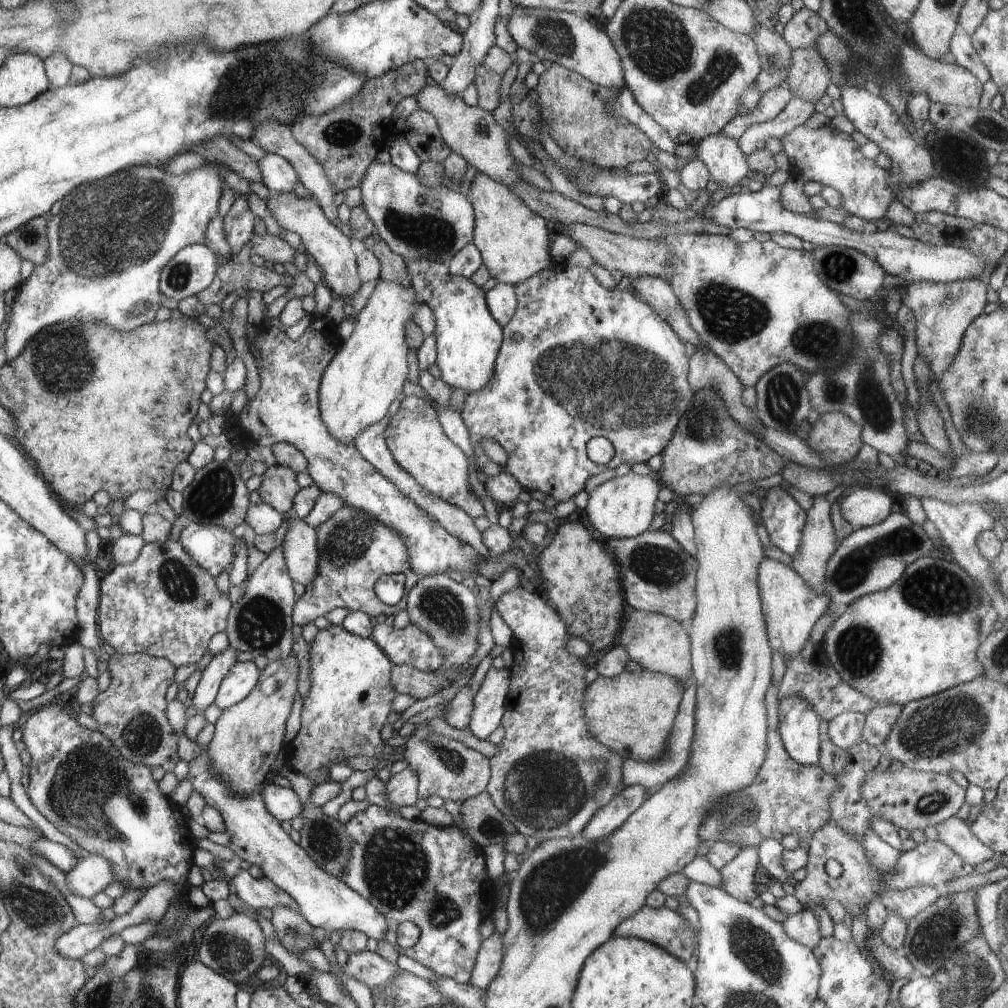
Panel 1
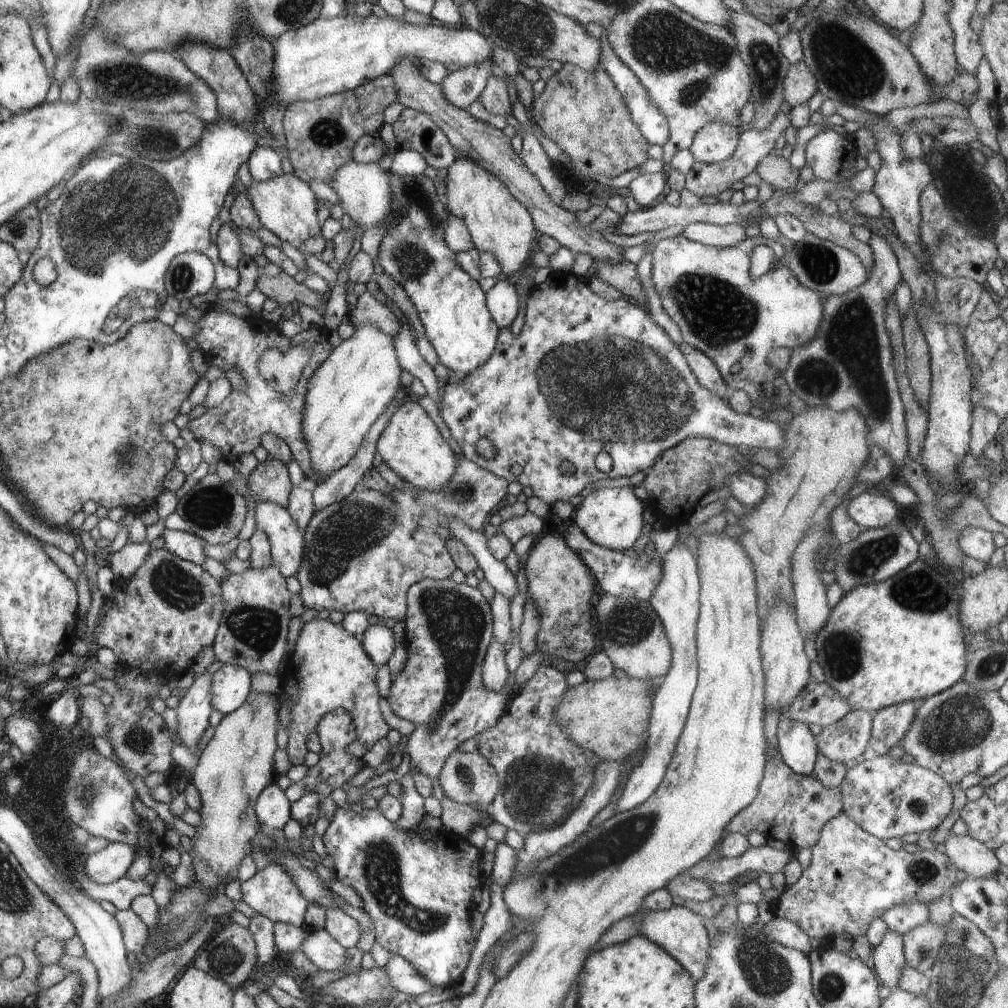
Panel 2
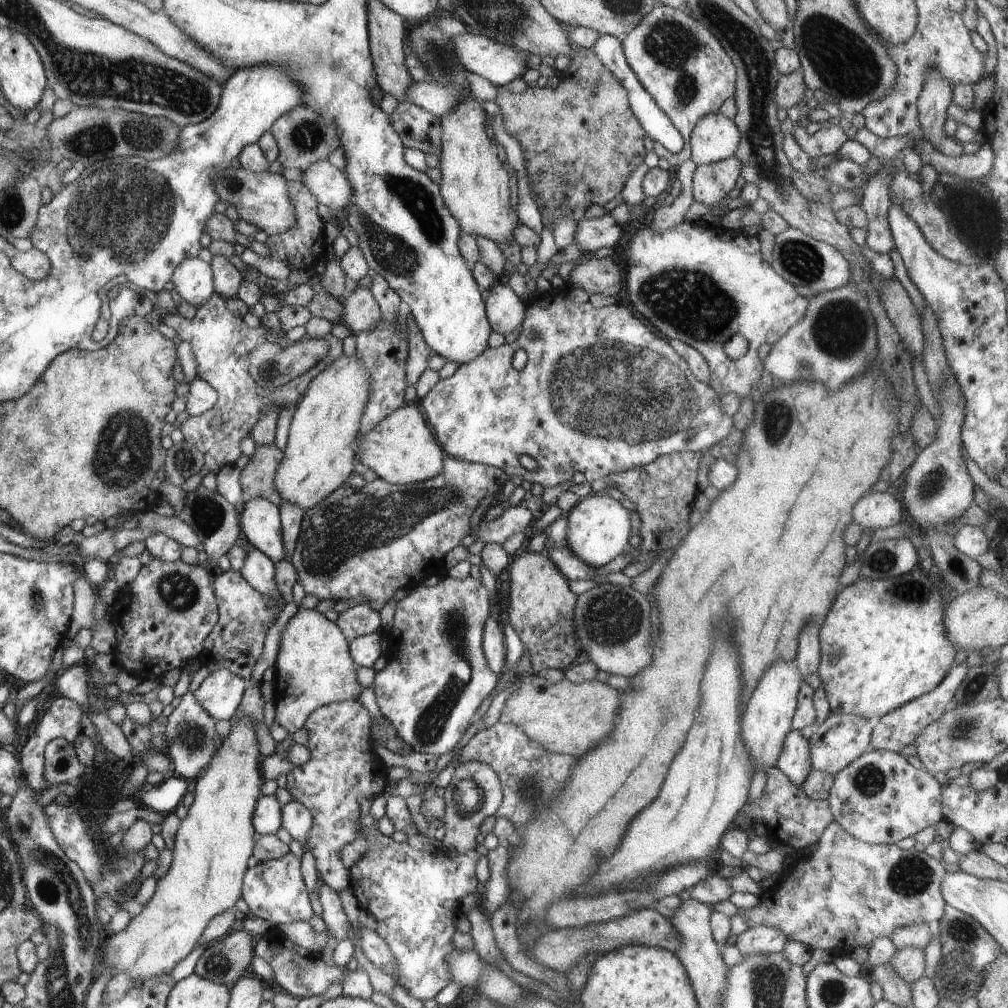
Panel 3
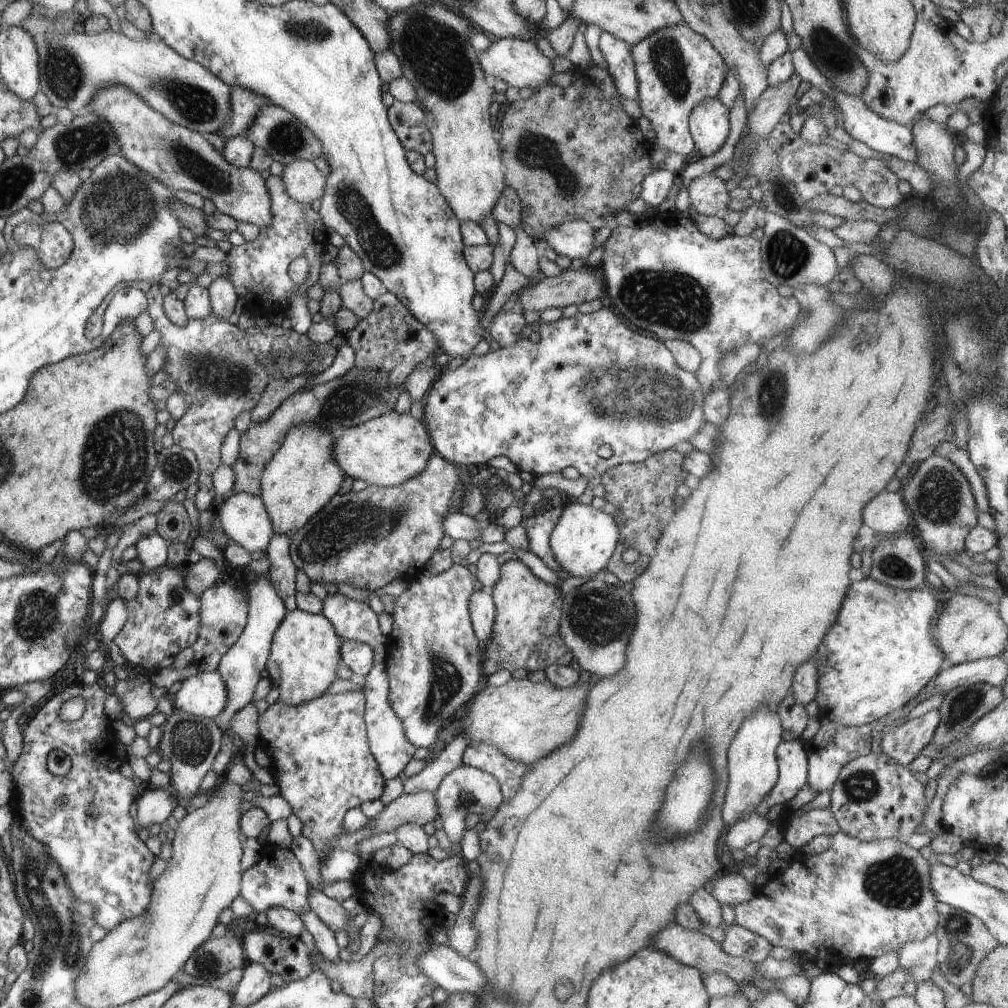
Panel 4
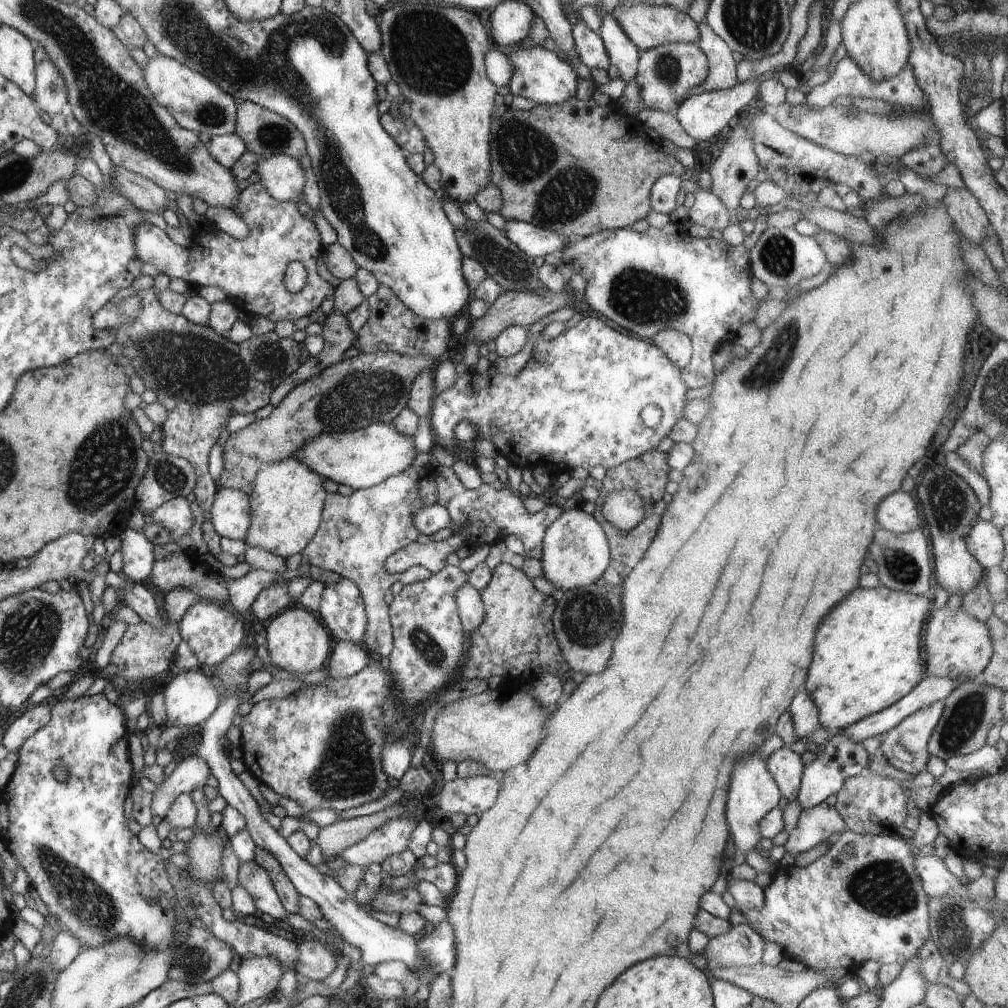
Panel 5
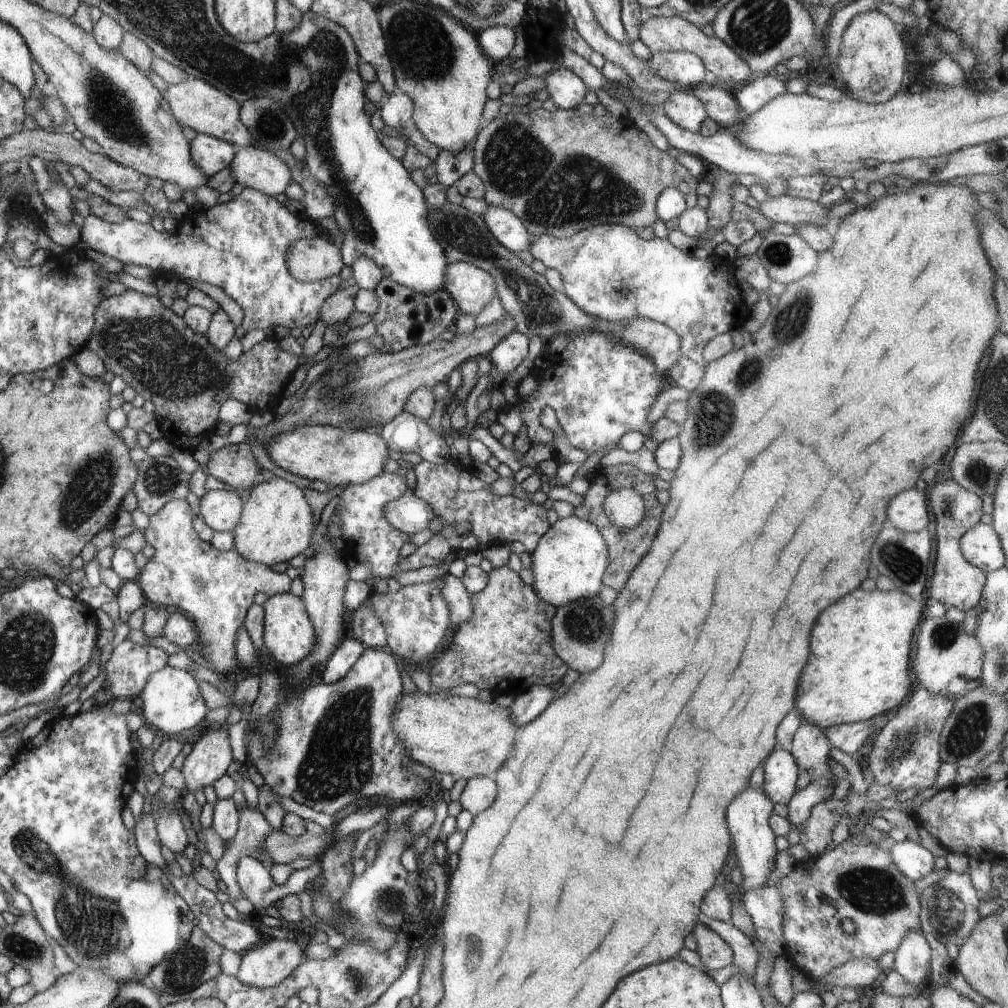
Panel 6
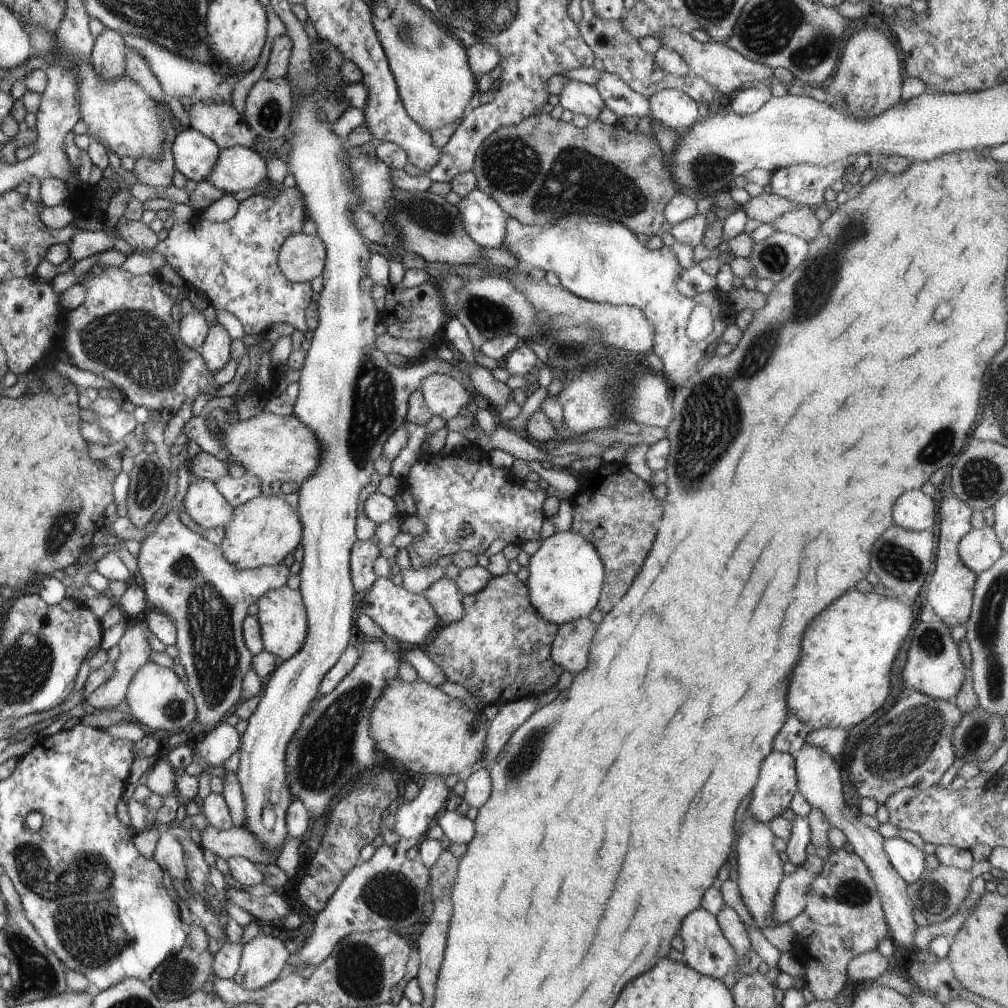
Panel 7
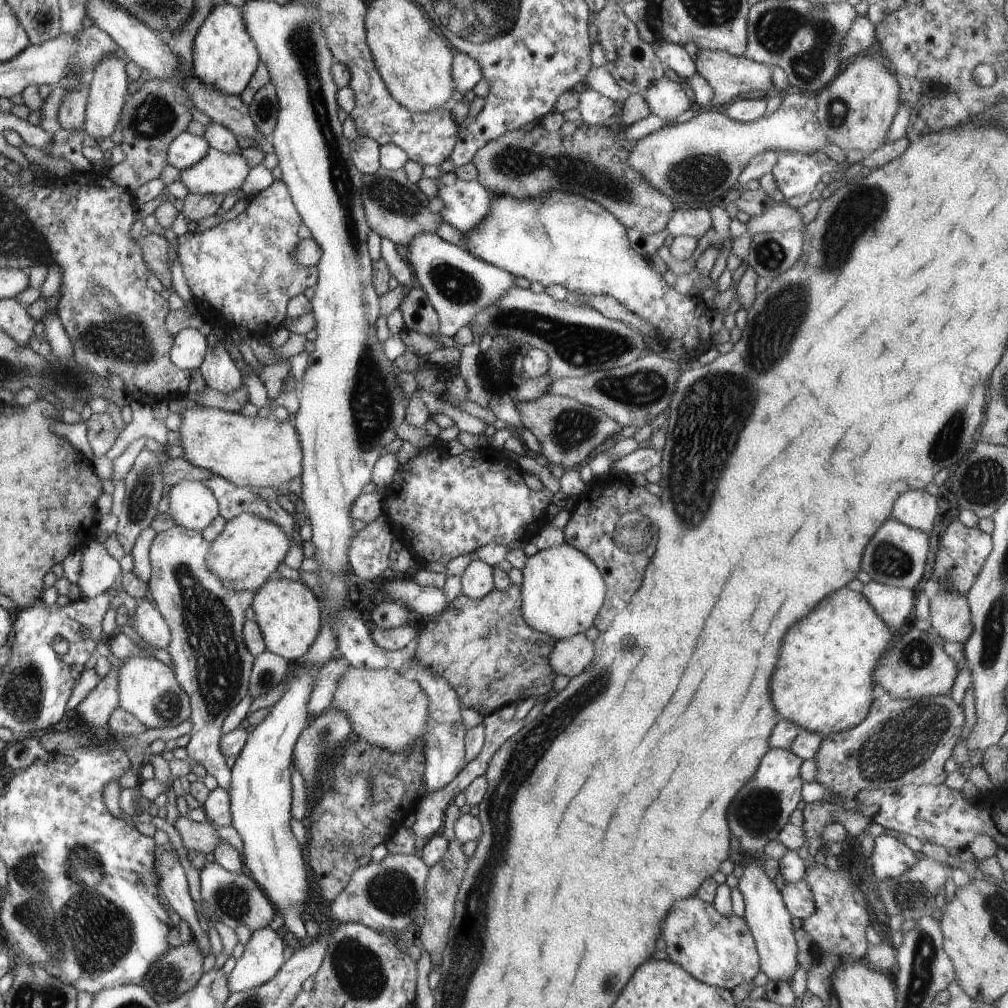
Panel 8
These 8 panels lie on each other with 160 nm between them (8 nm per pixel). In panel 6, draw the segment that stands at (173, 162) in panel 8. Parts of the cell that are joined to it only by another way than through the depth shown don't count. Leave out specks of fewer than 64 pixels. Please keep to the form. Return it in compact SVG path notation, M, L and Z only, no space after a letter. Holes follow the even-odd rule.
M198 133L194 139L189 140L189 147L194 164L207 179L229 168L236 152L240 150L238 145L202 133Z

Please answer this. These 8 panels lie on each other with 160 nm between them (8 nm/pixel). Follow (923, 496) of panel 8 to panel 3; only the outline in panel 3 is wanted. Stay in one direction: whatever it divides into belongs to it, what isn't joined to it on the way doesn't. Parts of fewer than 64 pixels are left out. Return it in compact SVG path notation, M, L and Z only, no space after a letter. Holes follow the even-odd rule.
M870 492L854 506L854 522L869 528L888 528L902 522L903 506L890 493Z

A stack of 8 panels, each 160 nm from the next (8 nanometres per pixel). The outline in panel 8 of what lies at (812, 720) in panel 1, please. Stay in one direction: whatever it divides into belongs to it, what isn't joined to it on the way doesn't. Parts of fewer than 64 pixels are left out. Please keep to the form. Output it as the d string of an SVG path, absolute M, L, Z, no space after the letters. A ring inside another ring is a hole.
M789 749L768 750L754 778L740 790L728 808L728 824L732 836L740 840L746 852L762 852L768 842L777 840L780 830L789 824L789 817L800 804L803 786L800 778L802 760Z

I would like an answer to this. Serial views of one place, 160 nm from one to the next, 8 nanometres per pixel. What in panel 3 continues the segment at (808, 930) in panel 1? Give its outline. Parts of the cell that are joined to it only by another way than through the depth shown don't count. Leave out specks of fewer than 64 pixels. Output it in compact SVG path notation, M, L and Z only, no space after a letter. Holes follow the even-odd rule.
M754 926L739 934L735 945L742 955L755 955L758 952L771 955L780 953L788 942L787 935L777 928Z

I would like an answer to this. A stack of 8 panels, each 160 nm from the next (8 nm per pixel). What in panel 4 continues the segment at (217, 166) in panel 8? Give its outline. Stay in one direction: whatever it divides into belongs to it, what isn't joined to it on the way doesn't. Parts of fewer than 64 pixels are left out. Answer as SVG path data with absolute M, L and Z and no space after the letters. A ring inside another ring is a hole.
M298 159L287 164L281 176L290 198L310 205L314 200L324 197L327 178L311 160Z

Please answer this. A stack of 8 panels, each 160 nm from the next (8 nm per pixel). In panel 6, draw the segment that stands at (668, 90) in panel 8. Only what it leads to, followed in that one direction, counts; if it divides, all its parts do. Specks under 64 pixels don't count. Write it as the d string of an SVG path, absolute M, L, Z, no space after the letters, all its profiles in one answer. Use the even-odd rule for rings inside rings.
M672 93L664 103L664 113L674 123L687 131L699 132L708 117L705 105L692 93Z

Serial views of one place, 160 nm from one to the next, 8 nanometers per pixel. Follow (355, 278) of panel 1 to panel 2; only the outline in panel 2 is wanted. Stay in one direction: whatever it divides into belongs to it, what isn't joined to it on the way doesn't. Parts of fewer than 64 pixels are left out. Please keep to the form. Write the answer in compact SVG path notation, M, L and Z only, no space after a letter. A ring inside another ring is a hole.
M282 171L270 180L253 180L246 188L246 196L259 216L261 226L267 228L280 240L292 243L302 242L314 236L322 236L320 235L320 224L318 224L318 214L316 214L316 196L310 190L309 184L294 173Z

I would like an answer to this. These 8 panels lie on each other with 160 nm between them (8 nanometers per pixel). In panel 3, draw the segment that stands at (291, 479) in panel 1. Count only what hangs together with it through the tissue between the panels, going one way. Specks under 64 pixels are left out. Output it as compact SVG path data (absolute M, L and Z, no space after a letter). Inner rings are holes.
M274 443L256 445L254 454L241 470L240 482L244 500L261 498L280 506L283 500L276 488L276 472L280 468L284 454Z

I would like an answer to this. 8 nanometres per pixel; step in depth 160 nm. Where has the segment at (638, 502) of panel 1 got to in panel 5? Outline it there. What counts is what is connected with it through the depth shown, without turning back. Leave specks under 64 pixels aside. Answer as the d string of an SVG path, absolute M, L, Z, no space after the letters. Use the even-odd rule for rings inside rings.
M580 507L564 510L546 529L540 561L542 564L542 577L546 578L548 582L552 582L559 590L559 593L590 586L603 576L604 571L611 563L610 547L606 533L602 525L594 518L594 515L587 514Z

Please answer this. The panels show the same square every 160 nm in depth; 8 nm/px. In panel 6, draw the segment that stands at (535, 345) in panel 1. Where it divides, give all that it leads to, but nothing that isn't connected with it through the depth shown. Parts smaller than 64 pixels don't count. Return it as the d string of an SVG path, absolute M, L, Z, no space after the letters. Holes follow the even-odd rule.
M583 331L579 335L574 335L569 338L567 347L561 354L544 354L544 357L550 362L550 366L547 369L536 366L533 368L536 372L534 378L539 384L538 396L518 396L516 404L506 404L506 408L516 409L519 414L521 413L523 425L526 424L531 442L551 442L556 446L553 431L545 428L540 421L542 410L548 406L556 413L558 424L563 428L568 442L576 448L581 448L584 456L603 448L611 450L620 447L620 438L630 430L638 430L645 438L649 438L656 423L648 423L646 416L652 404L656 402L656 397L670 385L666 372L660 371L651 358L646 358L646 355L634 347L598 331Z

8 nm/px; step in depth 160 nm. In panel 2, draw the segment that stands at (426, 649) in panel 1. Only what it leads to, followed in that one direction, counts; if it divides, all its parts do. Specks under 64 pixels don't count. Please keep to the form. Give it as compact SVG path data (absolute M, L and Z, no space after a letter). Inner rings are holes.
M382 622L377 625L370 625L360 638L364 650L368 656L381 667L388 662L390 655L394 652L394 647L398 642L394 641L392 629L386 627Z

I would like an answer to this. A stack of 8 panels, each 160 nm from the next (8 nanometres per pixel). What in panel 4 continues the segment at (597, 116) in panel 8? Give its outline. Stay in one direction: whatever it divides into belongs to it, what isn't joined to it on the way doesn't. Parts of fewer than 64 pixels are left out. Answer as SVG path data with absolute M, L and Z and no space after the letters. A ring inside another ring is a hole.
M504 37L493 39L490 48L486 52L478 53L479 65L488 77L496 77L507 82L508 86L514 88L530 88L533 92L538 92L554 74L552 69L552 59L545 56L536 44L530 39L521 39L520 37Z

